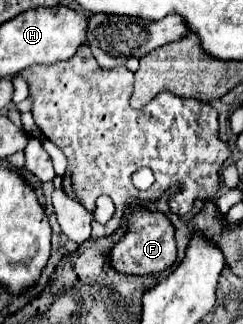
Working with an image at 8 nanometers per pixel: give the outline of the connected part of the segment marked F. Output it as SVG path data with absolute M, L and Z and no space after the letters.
M147 205L131 207L131 213L127 215L125 235L115 243L115 247L111 247L109 257L111 265L119 269L119 273L127 275L151 275L169 269L177 259L175 227L171 219L161 211L149 211Z

